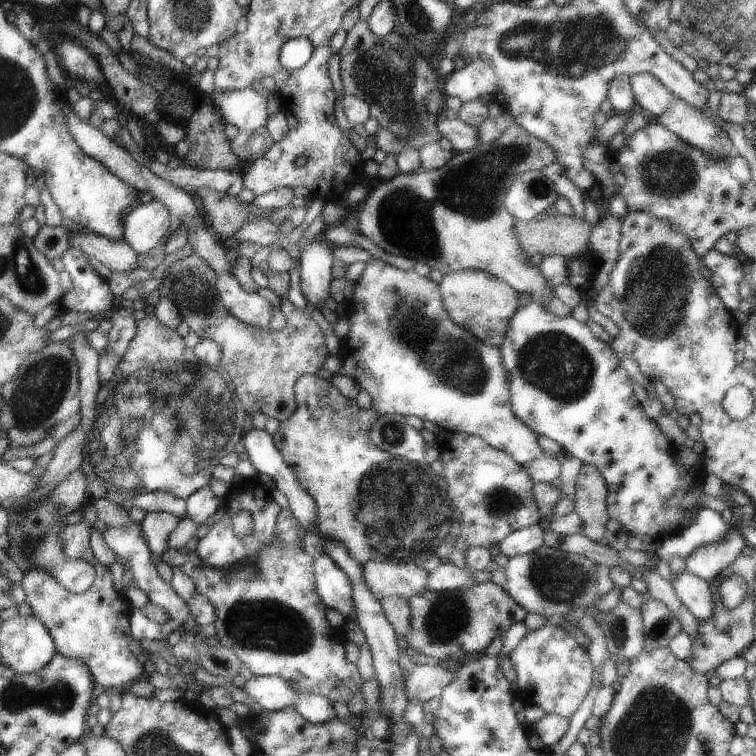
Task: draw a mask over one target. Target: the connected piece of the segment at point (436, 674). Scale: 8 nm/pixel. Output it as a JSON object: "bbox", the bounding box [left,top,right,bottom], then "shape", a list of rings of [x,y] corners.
{"bbox":[405,665,456,702],"shape":[[[420,665],[405,671],[407,699],[417,698],[420,702],[439,697],[456,676],[456,668],[435,665]]]}

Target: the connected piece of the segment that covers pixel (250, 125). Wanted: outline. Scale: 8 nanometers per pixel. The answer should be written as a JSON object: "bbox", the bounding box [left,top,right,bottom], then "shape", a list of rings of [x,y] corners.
{"bbox":[211,87,268,131],"shape":[[[252,87],[229,93],[215,90],[211,98],[230,131],[256,131],[268,123],[267,98]]]}

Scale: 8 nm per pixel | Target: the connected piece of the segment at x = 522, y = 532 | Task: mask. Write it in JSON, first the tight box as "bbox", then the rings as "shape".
{"bbox":[499,523,544,558],"shape":[[[538,523],[518,529],[499,544],[499,550],[509,558],[522,556],[543,545],[544,529]]]}

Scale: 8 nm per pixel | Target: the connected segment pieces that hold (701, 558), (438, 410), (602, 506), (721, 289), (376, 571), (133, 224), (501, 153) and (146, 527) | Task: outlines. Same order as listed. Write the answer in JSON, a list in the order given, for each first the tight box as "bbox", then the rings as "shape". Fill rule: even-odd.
[{"bbox":[685,519,747,582],"shape":[[[740,519],[729,523],[729,531],[723,539],[718,539],[691,552],[685,558],[686,570],[706,579],[706,582],[726,574],[729,564],[737,559],[747,545],[740,532],[739,521]]]},{"bbox":[334,259,547,468],"shape":[[[370,259],[366,262],[366,268],[362,276],[360,276],[360,280],[353,283],[353,295],[350,302],[348,302],[348,306],[351,312],[354,312],[354,316],[352,316],[350,331],[344,339],[343,350],[352,350],[352,354],[341,356],[341,372],[334,374],[334,376],[339,374],[350,376],[360,389],[366,389],[371,394],[373,407],[379,412],[380,416],[387,414],[400,416],[414,415],[418,416],[420,420],[429,420],[432,424],[436,424],[441,428],[444,434],[463,432],[482,437],[482,440],[485,440],[494,448],[509,453],[509,455],[513,457],[519,465],[524,466],[524,468],[526,468],[528,463],[532,463],[533,460],[547,456],[544,451],[542,451],[540,445],[538,445],[538,441],[536,440],[538,434],[535,433],[529,425],[525,425],[514,412],[511,412],[509,399],[510,376],[504,368],[501,349],[474,340],[472,334],[470,334],[466,328],[459,324],[454,324],[454,320],[448,318],[448,314],[446,314],[444,308],[442,308],[442,298],[440,298],[440,292],[438,292],[438,283],[432,281],[429,277],[418,275],[414,272],[413,268],[405,271],[393,267],[380,259]]]},{"bbox":[575,464,609,541],"shape":[[[583,464],[575,482],[575,511],[584,521],[583,534],[598,541],[604,536],[609,519],[609,487],[605,477],[591,464]]]},{"bbox":[703,248,744,311],"shape":[[[715,248],[708,251],[703,259],[712,271],[710,282],[717,289],[718,296],[731,311],[738,310],[742,300],[739,294],[740,282],[744,278],[740,260],[734,255],[722,254]]]},{"bbox":[363,562,429,602],"shape":[[[378,562],[365,564],[363,568],[364,580],[380,602],[386,597],[398,597],[408,600],[412,595],[425,593],[428,591],[428,575],[429,571],[422,567],[417,567],[414,562]]]},{"bbox":[124,201,170,253],"shape":[[[161,201],[138,202],[124,216],[125,241],[137,252],[146,253],[170,232],[170,211]]]},{"bbox":[357,122,571,317],"shape":[[[514,122],[496,140],[480,143],[471,151],[455,152],[451,161],[439,169],[415,173],[399,172],[387,181],[372,180],[369,194],[361,202],[357,231],[387,253],[407,256],[415,263],[424,262],[431,269],[440,270],[443,275],[466,269],[489,272],[498,277],[498,280],[517,288],[518,292],[530,294],[532,302],[541,304],[551,313],[567,317],[571,314],[571,308],[555,296],[541,269],[534,266],[534,260],[521,247],[516,233],[516,219],[504,205],[506,193],[519,174],[542,170],[555,161],[555,152],[546,141],[528,134]]]},{"bbox":[140,513,179,559],"shape":[[[146,513],[140,523],[141,532],[147,540],[151,554],[161,559],[161,554],[168,549],[166,541],[169,534],[178,526],[179,518],[172,513]]]}]

